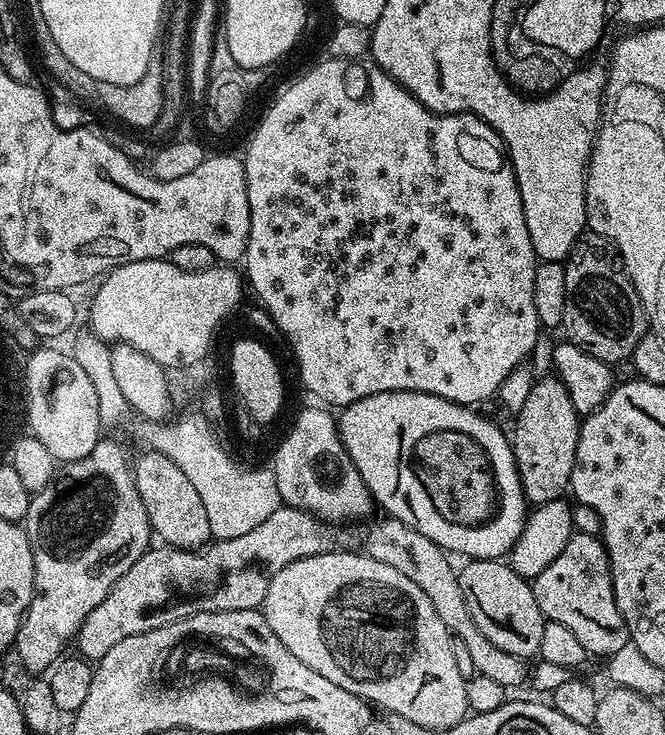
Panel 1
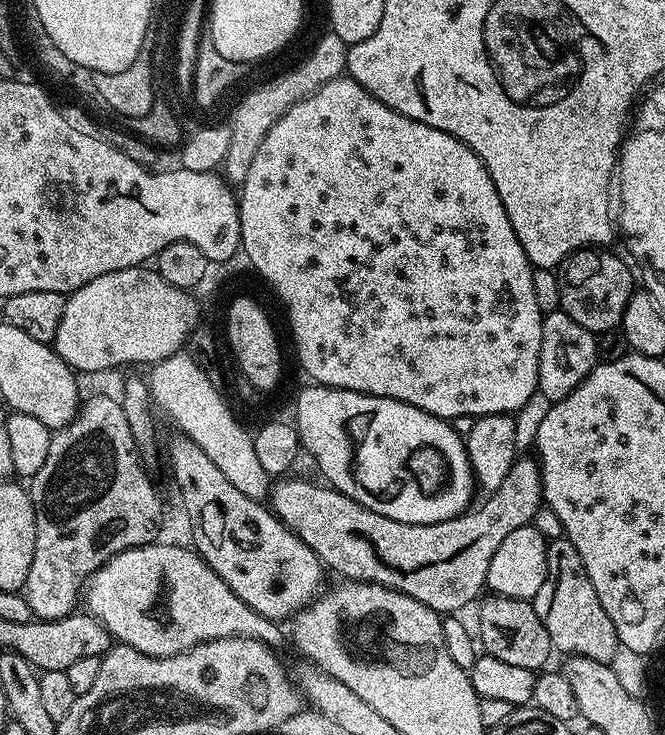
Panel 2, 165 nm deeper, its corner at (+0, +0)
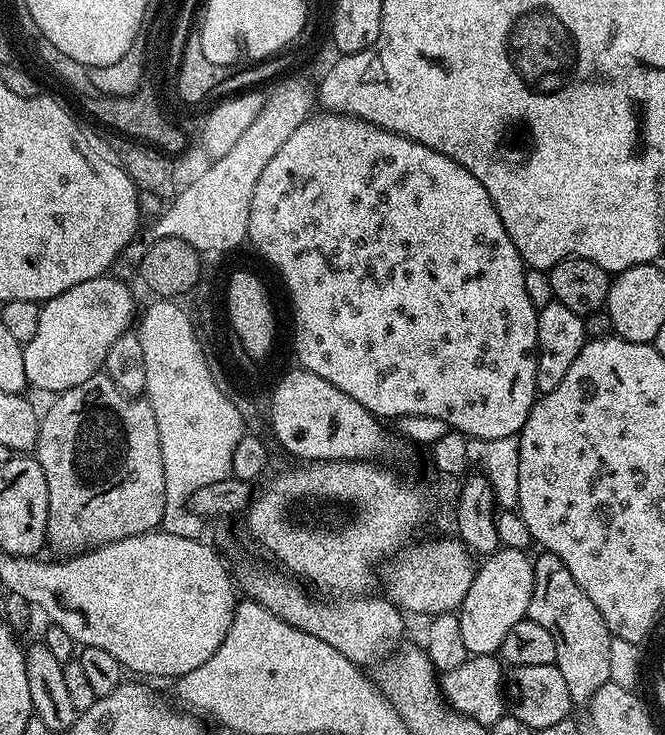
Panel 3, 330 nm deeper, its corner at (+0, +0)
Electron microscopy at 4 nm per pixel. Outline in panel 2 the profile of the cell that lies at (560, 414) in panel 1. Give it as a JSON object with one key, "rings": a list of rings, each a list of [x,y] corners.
{"rings":[[[517,458],[510,466],[510,474],[498,486],[498,490],[487,493],[484,505],[475,512],[469,510],[461,516],[450,518],[446,522],[433,524],[407,524],[394,518],[386,518],[358,502],[354,502],[346,494],[327,483],[311,484],[308,480],[288,480],[280,478],[271,485],[270,507],[276,517],[319,558],[325,569],[341,572],[344,580],[365,580],[371,584],[381,584],[387,588],[398,590],[418,602],[422,606],[430,606],[430,610],[441,614],[456,614],[472,599],[485,591],[490,570],[490,558],[494,558],[494,550],[502,546],[506,534],[531,524],[534,514],[544,504],[544,491],[540,466],[535,459]]]}

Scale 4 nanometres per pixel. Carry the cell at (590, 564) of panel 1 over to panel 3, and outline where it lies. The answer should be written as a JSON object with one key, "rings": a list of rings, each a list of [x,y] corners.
{"rings":[[[541,551],[535,557],[534,590],[530,598],[527,619],[538,622],[542,630],[550,630],[556,640],[556,663],[558,670],[562,670],[562,678],[570,686],[573,705],[584,706],[592,699],[592,695],[609,683],[610,674],[610,646],[614,639],[608,631],[602,614],[598,614],[598,606],[586,598],[586,590],[574,582],[574,574],[566,570],[566,562],[552,552]]]}

